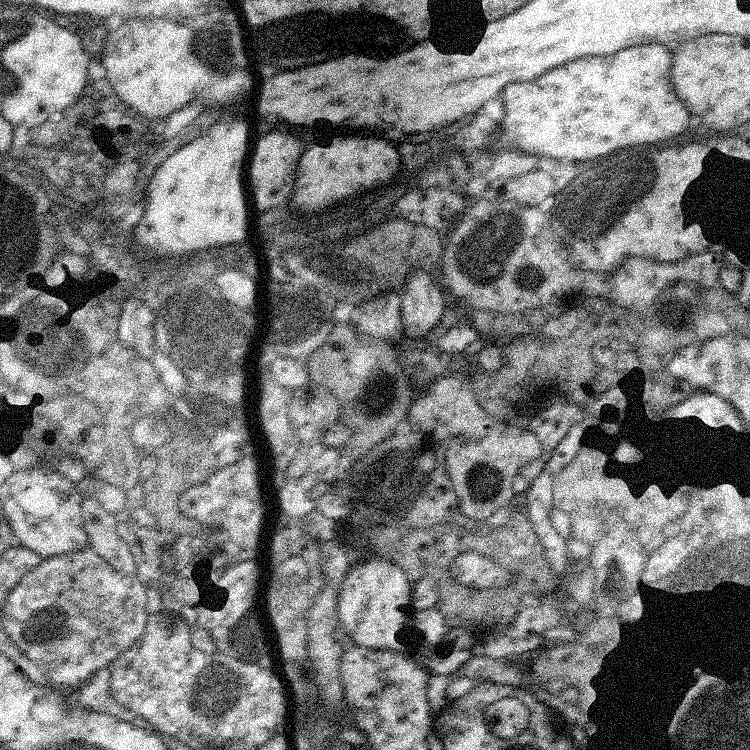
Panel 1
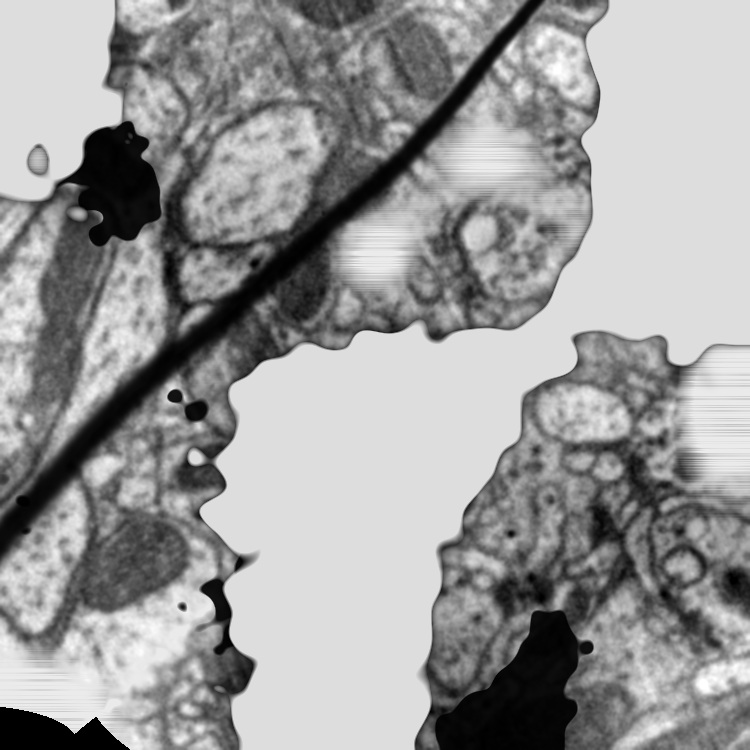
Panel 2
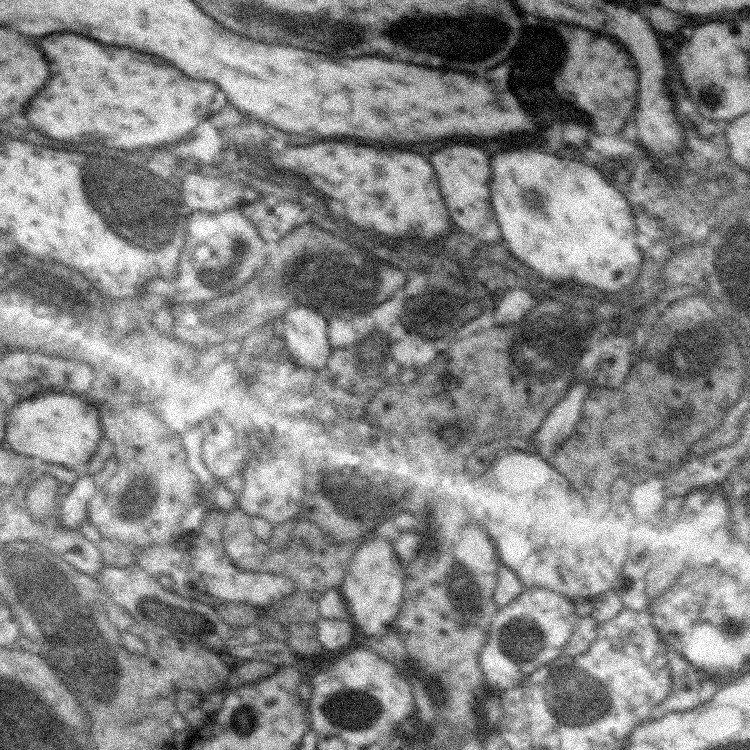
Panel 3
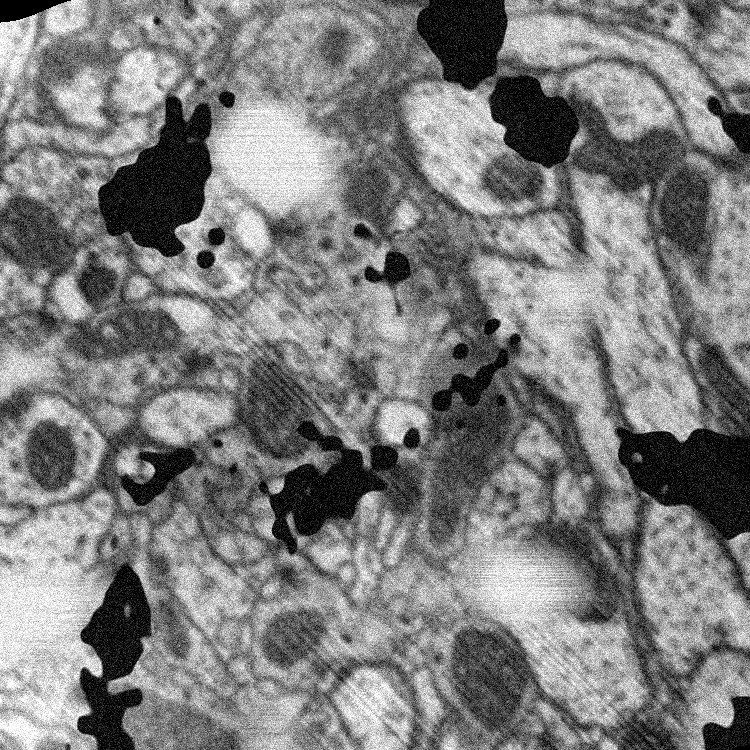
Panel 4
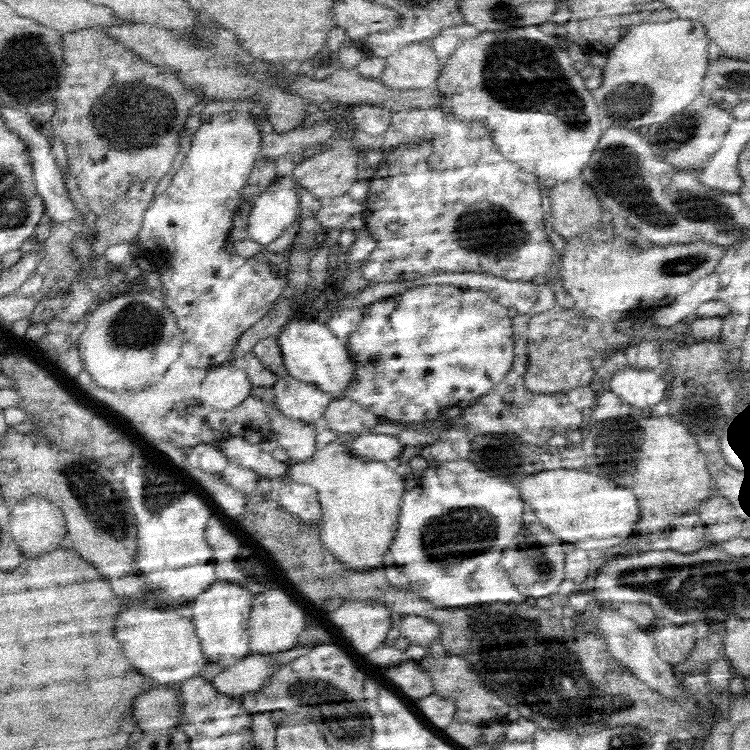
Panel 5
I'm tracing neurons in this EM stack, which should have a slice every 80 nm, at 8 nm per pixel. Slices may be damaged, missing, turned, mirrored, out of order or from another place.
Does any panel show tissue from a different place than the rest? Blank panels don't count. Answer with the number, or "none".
5

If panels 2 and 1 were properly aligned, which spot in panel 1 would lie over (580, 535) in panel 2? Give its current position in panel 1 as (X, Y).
(497, 610)

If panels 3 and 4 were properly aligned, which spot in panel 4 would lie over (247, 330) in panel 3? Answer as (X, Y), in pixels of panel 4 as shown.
(432, 482)

